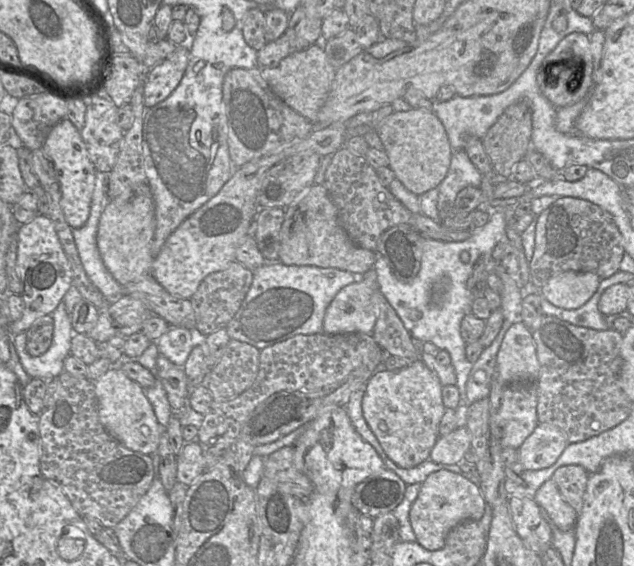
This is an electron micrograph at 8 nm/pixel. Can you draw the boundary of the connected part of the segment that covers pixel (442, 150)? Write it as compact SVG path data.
M414 108L406 112L394 111L375 131L389 158L389 168L409 191L421 196L444 180L453 150L443 124L433 112Z

